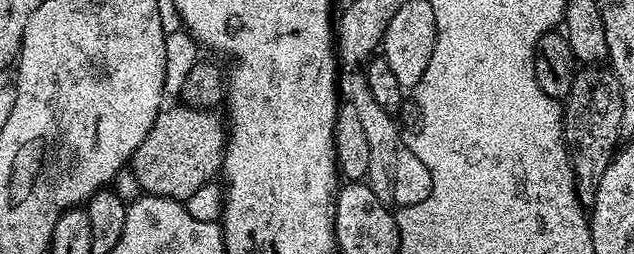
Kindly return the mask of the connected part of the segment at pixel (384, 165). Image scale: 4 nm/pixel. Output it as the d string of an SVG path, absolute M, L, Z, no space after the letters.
M364 72L350 73L353 74L346 81L344 78L340 82L339 89L344 100L355 107L367 138L371 158L367 184L375 191L375 195L383 204L397 209L427 199L433 189L433 180L427 167L423 167L423 163L419 163L417 156L410 151L403 133L401 137L400 127L393 122L394 114L390 110L379 107L378 101L371 97L371 87L367 87Z

